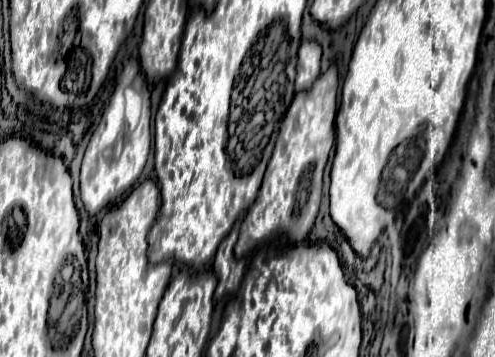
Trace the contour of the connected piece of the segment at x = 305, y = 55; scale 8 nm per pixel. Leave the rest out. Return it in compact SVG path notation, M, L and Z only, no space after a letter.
M303 39L299 47L299 61L297 61L297 91L309 89L311 83L321 75L321 45L315 39Z

